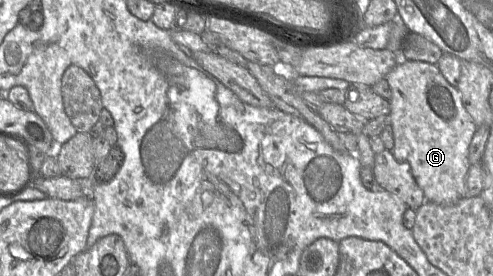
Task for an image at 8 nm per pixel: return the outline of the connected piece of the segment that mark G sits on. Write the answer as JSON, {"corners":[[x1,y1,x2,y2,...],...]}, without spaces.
{"corners":[[399,60,385,79,392,92,389,104,394,148,391,152,395,159,409,163,412,174,427,201,454,204,466,197,466,176,471,166,469,146,477,126,464,108,459,90,448,83,437,64,423,61]]}

